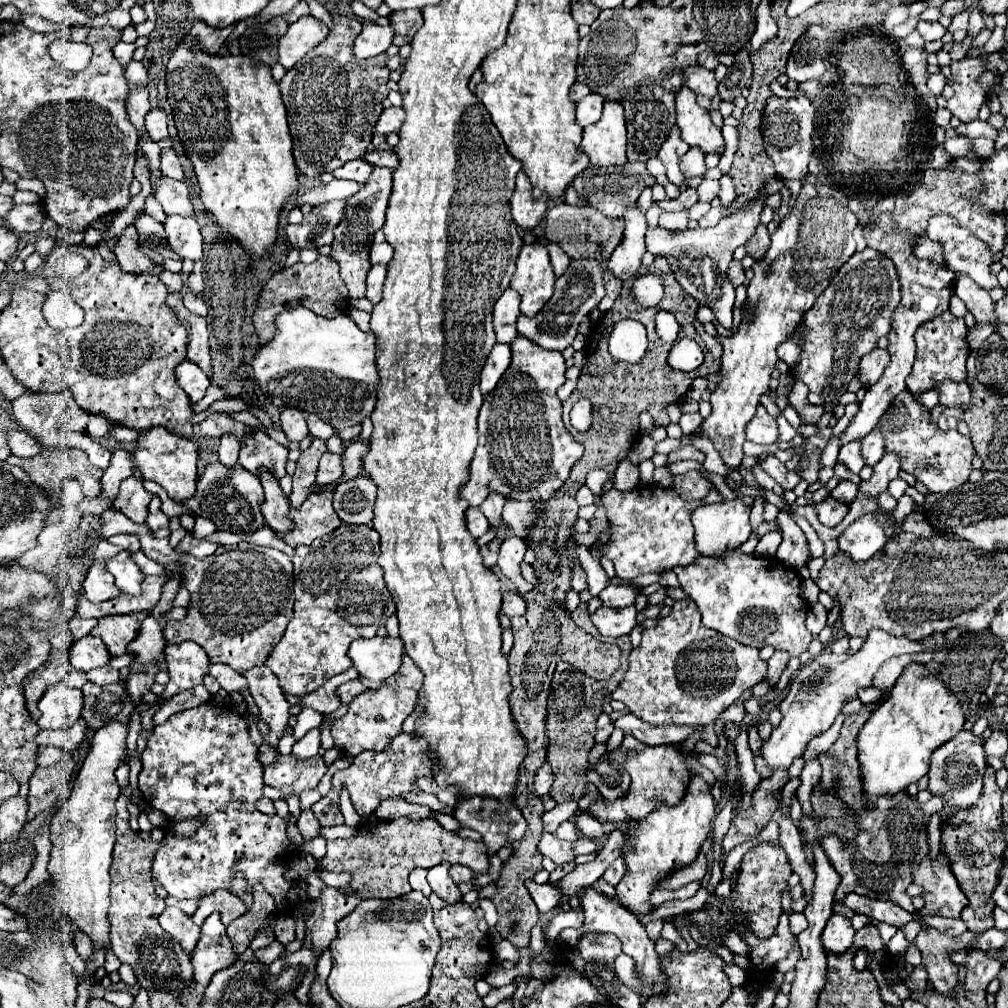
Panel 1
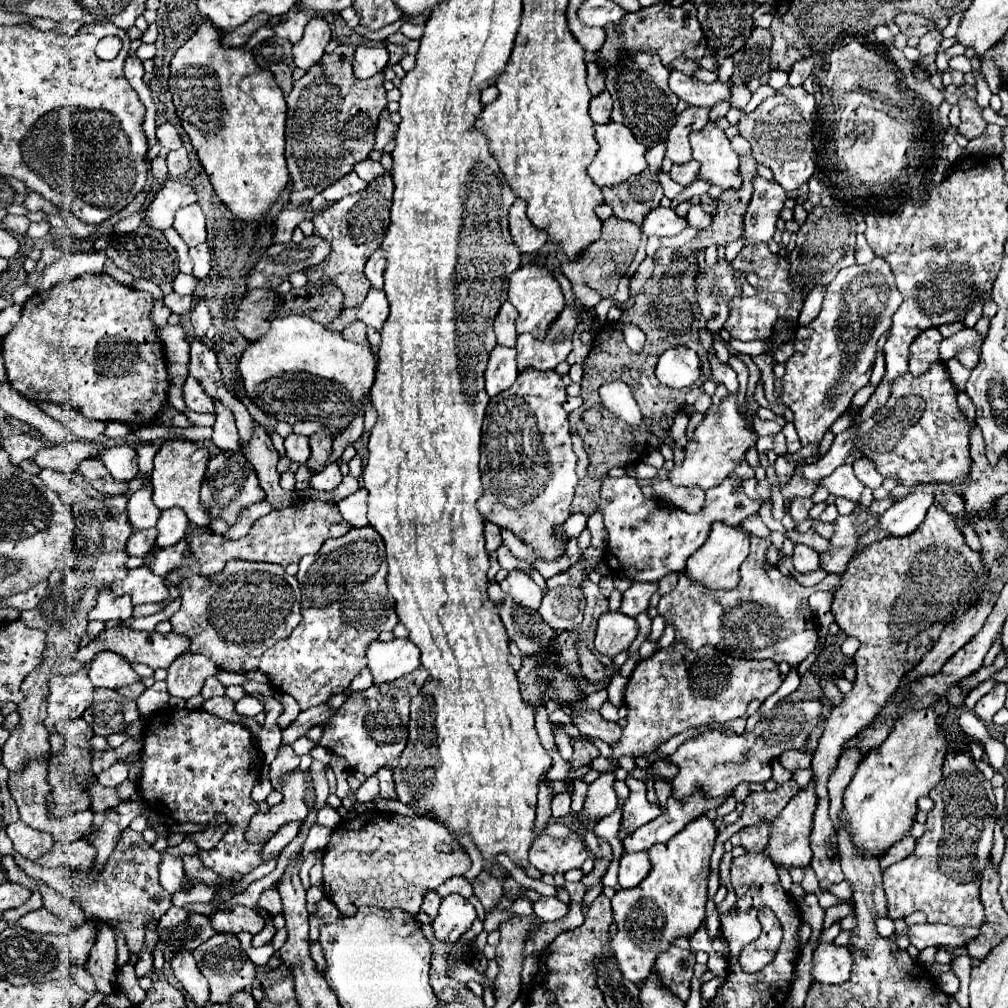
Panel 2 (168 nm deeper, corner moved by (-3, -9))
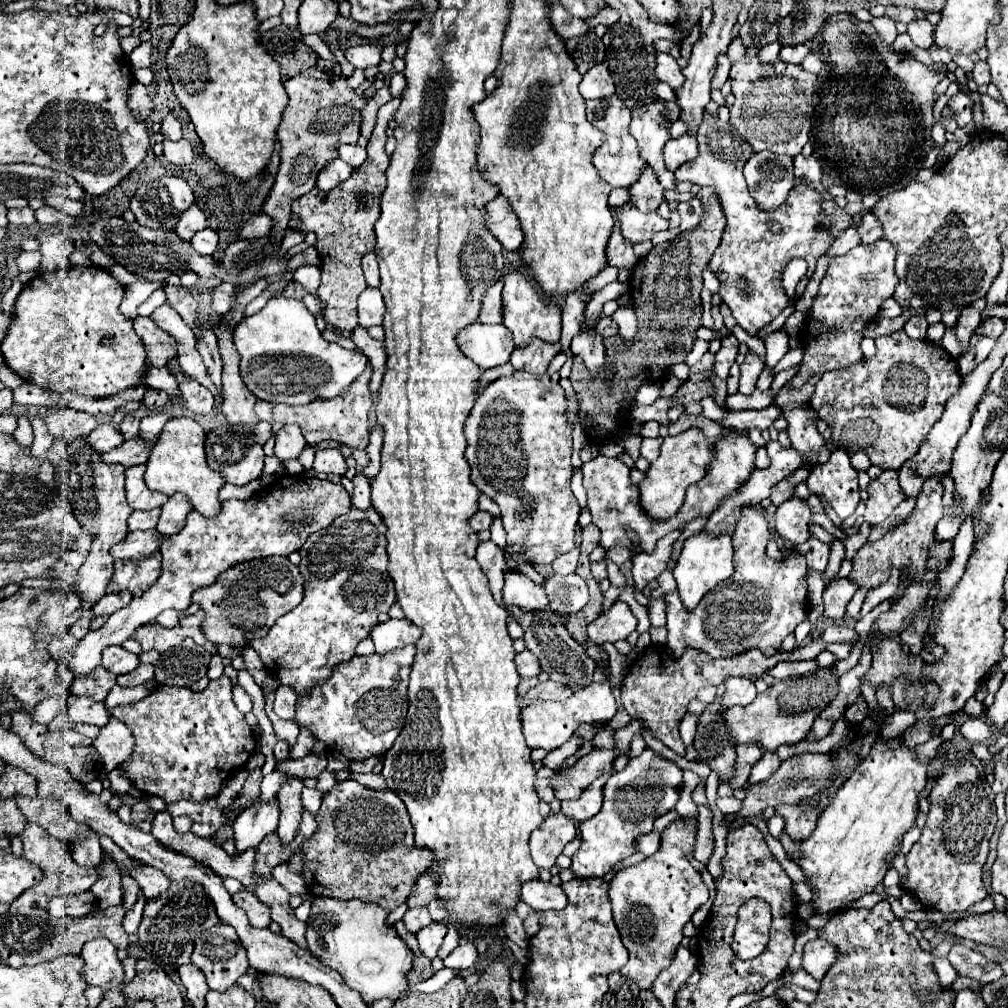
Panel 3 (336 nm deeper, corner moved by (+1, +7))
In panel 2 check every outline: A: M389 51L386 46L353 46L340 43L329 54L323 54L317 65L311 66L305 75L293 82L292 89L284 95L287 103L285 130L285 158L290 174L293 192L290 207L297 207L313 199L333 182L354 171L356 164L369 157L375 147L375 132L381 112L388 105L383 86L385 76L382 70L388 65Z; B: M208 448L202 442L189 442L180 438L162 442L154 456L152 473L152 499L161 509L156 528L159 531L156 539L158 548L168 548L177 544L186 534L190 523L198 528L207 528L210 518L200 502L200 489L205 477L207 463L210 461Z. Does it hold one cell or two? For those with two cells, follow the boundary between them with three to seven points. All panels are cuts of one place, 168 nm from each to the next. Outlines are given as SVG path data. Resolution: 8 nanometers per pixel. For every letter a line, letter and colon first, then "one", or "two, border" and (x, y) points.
A: two, border (356, 47), (353, 52), (351, 68), (357, 77), (371, 77), (378, 71), (381, 71)
B: two, border (162, 510), (173, 506), (180, 507), (190, 522)

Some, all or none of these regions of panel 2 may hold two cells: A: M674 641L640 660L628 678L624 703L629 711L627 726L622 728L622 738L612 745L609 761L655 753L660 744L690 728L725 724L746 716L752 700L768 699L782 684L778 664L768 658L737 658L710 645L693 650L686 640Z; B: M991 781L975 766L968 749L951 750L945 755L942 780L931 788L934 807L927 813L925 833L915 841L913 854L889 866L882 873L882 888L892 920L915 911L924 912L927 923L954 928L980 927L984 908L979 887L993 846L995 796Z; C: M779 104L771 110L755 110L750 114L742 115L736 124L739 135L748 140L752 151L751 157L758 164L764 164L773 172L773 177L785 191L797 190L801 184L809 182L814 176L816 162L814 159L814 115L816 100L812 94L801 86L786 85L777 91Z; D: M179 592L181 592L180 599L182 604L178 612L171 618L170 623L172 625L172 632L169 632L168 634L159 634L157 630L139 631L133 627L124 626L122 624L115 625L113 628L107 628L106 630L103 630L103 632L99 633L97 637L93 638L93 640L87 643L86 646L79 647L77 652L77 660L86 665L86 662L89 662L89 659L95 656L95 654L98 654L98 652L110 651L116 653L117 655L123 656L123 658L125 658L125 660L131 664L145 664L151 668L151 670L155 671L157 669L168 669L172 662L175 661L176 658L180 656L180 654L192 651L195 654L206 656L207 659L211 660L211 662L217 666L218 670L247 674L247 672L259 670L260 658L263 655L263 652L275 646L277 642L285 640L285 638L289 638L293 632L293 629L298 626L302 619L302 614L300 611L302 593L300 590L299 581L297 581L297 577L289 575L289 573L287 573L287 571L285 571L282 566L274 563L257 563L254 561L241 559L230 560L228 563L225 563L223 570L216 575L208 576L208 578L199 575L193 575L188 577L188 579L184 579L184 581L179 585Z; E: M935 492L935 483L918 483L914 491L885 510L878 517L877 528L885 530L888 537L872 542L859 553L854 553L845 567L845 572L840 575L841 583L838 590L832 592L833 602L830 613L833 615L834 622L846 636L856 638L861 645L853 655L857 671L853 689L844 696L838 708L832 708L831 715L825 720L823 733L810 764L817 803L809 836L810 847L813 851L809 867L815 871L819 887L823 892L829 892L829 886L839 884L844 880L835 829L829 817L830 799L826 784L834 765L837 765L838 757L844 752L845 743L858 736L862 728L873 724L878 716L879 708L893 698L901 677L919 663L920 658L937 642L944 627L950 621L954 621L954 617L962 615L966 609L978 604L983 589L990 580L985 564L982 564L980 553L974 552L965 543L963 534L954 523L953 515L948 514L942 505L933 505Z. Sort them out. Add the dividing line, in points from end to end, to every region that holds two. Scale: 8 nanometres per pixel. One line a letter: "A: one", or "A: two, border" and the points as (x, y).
A: one
B: one
C: one
D: two, border (172, 632), (184, 635), (188, 639), (190, 650)
E: two, border (932, 504), (926, 511), (925, 518), (914, 531), (902, 537), (888, 537)

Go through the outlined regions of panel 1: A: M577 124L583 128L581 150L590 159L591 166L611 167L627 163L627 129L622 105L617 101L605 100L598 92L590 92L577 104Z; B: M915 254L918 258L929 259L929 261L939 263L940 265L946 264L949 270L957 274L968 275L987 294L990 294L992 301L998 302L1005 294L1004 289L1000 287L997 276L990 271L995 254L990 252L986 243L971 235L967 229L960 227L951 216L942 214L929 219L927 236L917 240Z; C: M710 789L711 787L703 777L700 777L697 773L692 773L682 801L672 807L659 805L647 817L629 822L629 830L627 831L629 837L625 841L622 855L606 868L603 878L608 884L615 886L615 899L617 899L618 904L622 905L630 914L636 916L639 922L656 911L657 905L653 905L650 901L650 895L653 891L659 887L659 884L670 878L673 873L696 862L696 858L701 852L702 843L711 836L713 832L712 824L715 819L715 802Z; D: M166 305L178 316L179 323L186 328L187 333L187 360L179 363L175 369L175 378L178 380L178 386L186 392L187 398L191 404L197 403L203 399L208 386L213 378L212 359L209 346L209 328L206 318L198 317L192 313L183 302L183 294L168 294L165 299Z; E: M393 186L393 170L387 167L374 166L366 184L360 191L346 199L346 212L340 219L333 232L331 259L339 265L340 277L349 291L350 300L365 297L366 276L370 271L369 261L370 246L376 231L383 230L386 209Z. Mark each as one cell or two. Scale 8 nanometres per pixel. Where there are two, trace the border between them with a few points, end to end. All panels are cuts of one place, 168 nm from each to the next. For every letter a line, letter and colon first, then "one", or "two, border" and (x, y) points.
A: two, border (605, 100), (599, 118), (583, 128)
B: two, border (927, 237), (941, 246), (942, 258), (945, 263)
C: two, border (621, 855), (626, 865), (626, 872), (614, 885)
D: two, border (187, 360), (194, 362), (210, 380)
E: one

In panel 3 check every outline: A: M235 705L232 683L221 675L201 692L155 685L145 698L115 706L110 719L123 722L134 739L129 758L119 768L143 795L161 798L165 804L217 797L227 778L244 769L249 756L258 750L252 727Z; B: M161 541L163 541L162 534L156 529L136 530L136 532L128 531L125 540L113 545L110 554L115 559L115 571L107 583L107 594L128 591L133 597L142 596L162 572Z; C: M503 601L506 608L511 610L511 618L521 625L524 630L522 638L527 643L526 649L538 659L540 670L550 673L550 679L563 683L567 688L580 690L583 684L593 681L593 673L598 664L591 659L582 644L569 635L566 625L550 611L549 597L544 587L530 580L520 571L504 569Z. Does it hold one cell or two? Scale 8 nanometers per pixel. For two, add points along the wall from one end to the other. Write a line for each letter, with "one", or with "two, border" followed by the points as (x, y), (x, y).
A: one
B: two, border (159, 551), (157, 550), (140, 559), (115, 559)
C: two, border (513, 609), (517, 608), (523, 612), (547, 609)

